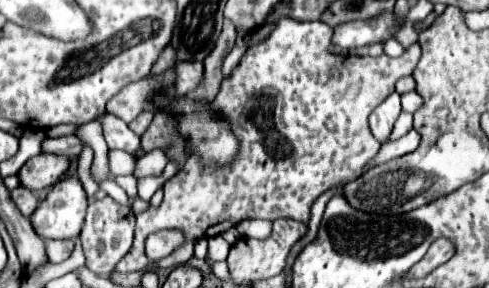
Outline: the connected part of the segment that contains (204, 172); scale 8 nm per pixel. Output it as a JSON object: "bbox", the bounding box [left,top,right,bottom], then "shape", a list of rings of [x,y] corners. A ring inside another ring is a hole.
{"bbox":[117,18,421,272],"shape":[[[283,18],[277,28],[257,46],[251,46],[229,78],[229,96],[217,96],[213,102],[221,120],[231,124],[231,132],[239,142],[237,156],[225,164],[203,164],[199,156],[187,158],[181,172],[165,182],[165,196],[159,206],[147,206],[137,214],[135,240],[129,254],[117,264],[117,272],[147,272],[161,268],[175,268],[193,256],[193,246],[201,238],[223,234],[247,218],[293,218],[299,222],[309,220],[311,204],[325,190],[355,180],[361,168],[377,154],[379,142],[369,130],[369,114],[395,90],[395,82],[413,74],[421,46],[415,42],[401,58],[389,56],[351,56],[331,54],[331,28],[325,22],[301,22]],[[159,230],[181,230],[185,240],[169,256],[153,260],[145,254],[145,240]]]}

